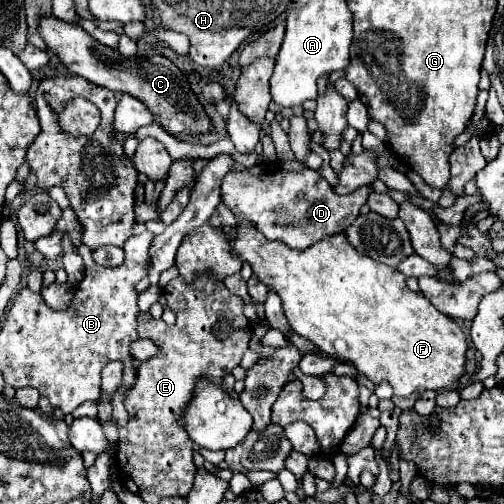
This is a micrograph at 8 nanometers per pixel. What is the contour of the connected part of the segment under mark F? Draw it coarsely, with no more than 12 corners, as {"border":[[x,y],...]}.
{"border":[[344,235],[232,253],[290,327],[394,395],[466,373],[454,319]]}

